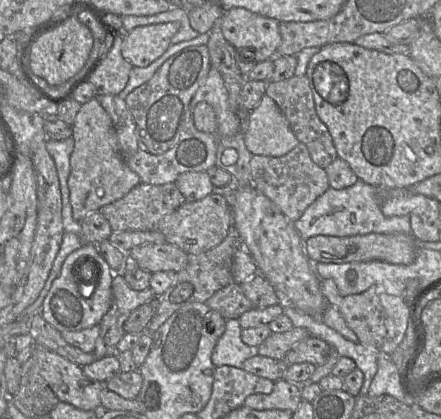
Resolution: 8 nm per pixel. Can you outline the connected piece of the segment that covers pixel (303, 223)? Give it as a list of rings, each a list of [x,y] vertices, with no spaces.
[[[360,179],[352,186],[337,190],[331,186],[319,196],[303,215],[294,222],[302,240],[317,235],[347,237],[369,233],[403,233],[411,234],[410,219],[407,216],[385,216],[381,211],[381,194],[378,188]]]

